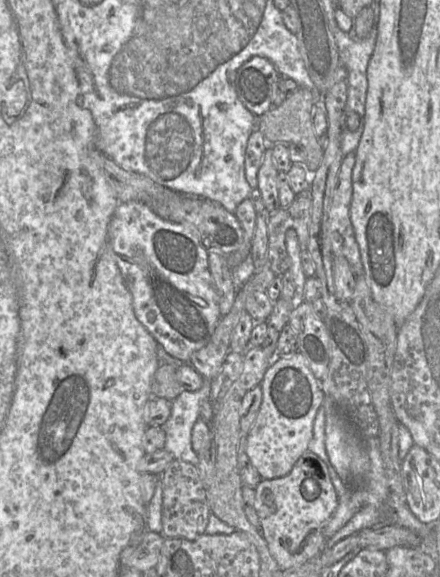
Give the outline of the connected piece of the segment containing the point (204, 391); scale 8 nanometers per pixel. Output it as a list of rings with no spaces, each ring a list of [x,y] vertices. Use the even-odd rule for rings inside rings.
[[[203,377],[203,385],[197,391],[183,390],[172,402],[171,402],[171,414],[168,420],[163,424],[165,432],[165,444],[164,449],[170,452],[174,459],[179,459],[184,462],[198,465],[198,454],[192,448],[191,434],[192,429],[197,420],[200,419],[201,404],[205,399],[210,398],[211,392],[210,379]]]

